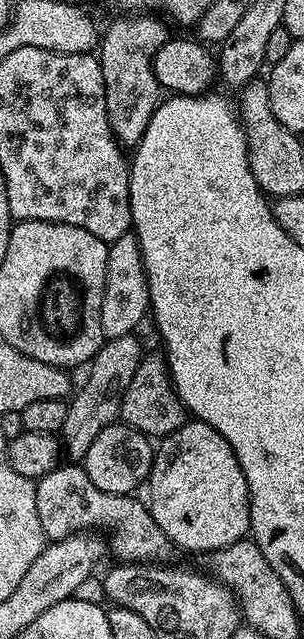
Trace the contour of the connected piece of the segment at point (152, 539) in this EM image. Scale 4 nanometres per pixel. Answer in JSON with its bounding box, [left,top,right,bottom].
[35,465,170,563]

